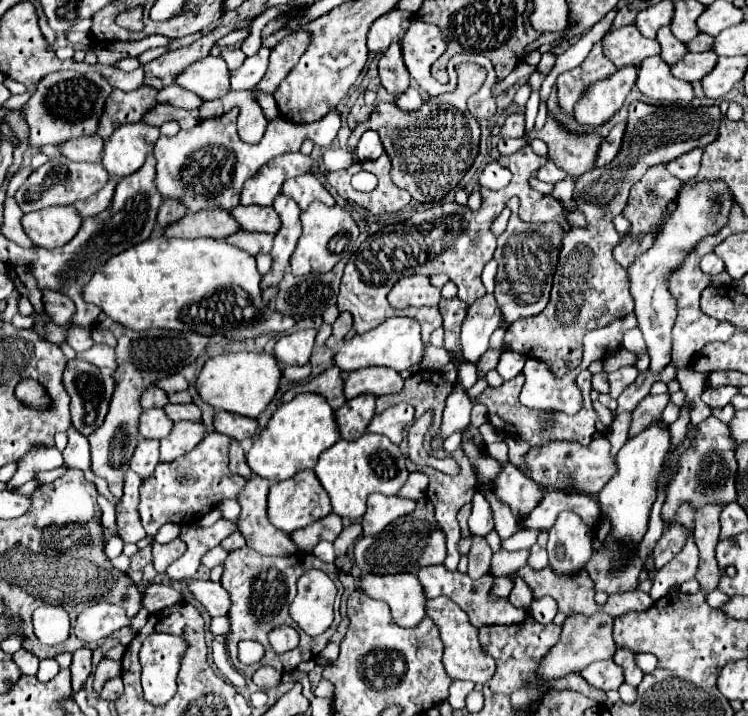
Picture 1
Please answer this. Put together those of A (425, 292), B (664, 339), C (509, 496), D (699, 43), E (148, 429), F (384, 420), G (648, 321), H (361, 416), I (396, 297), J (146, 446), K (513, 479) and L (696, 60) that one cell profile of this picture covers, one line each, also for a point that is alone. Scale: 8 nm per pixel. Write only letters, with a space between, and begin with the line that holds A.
A I
B G
C K
D
E
F
H
J
L

